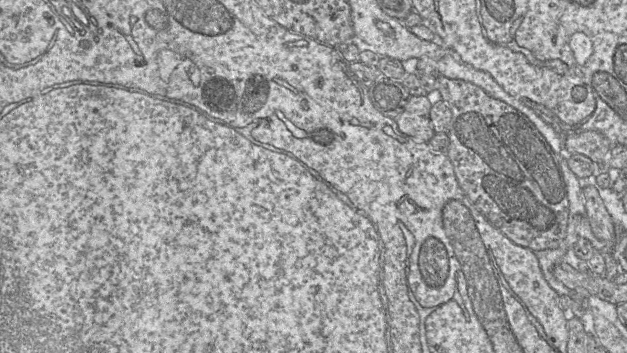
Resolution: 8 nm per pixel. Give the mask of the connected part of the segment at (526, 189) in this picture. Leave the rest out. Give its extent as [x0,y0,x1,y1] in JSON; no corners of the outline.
[437,75,569,252]

